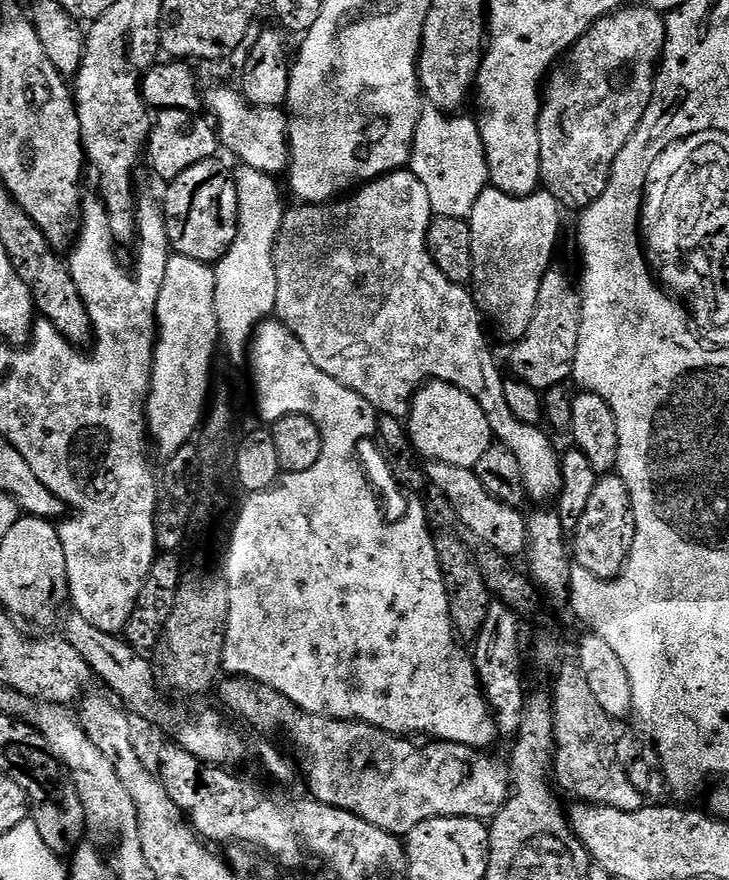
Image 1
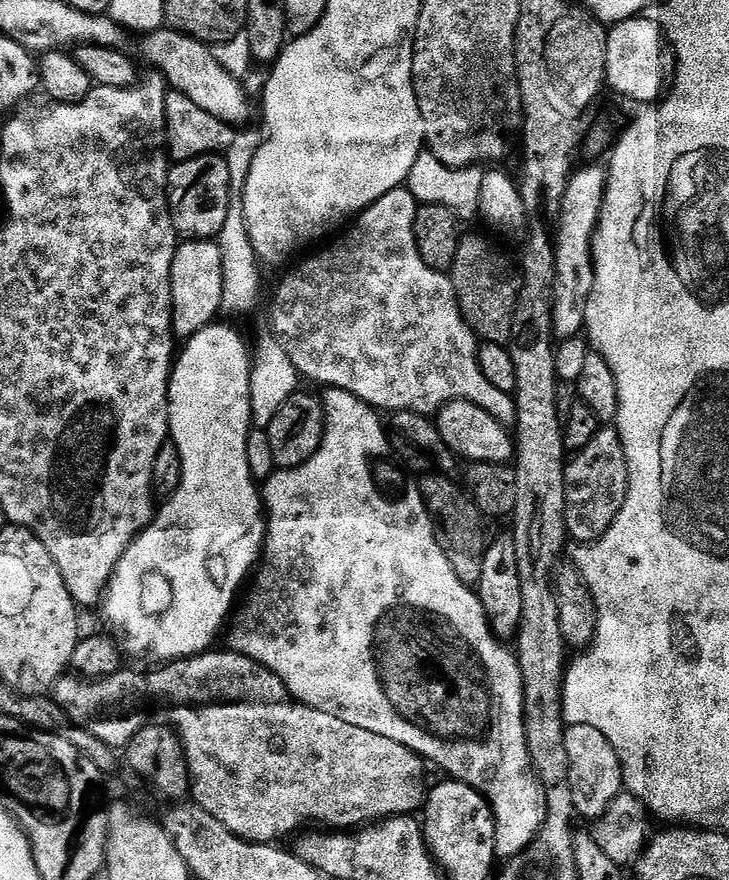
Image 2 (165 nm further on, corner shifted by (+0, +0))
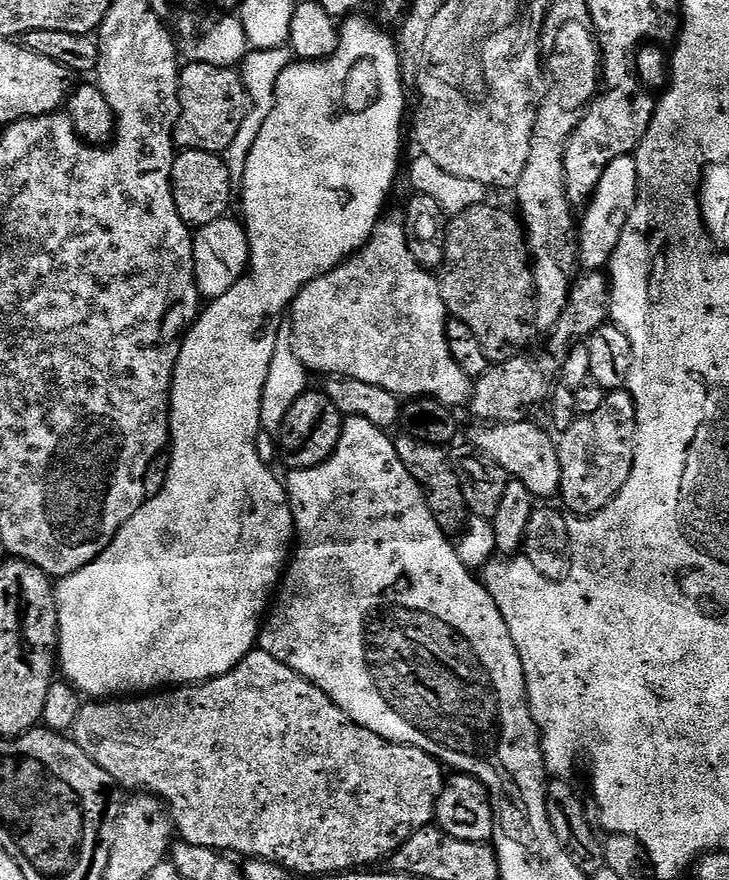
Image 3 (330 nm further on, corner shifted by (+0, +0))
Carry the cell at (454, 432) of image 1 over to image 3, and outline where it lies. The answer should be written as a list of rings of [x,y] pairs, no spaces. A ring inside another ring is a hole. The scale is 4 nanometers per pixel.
[[[526,419],[509,424],[476,426],[480,428],[472,432],[472,440],[477,444],[473,445],[483,455],[498,462],[498,466],[502,466],[502,470],[506,470],[511,479],[521,480],[526,490],[530,490],[533,496],[537,498],[555,497],[559,493],[562,482],[562,466],[556,449],[557,441],[553,437],[551,440],[538,425],[532,423],[531,419]]]

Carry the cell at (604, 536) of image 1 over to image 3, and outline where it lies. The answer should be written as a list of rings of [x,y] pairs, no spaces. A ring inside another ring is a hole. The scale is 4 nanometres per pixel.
[[[627,390],[609,392],[606,402],[594,414],[577,415],[573,425],[559,433],[556,449],[562,466],[562,482],[558,496],[564,499],[563,507],[573,517],[593,516],[618,498],[634,470],[637,434],[638,414],[634,398]]]

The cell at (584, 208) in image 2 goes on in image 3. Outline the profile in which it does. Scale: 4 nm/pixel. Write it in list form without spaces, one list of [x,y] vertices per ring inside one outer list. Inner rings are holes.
[[[635,155],[619,156],[610,162],[602,176],[602,182],[594,190],[592,199],[588,201],[578,220],[580,237],[580,263],[588,270],[604,270],[612,263],[612,255],[618,246],[618,238],[622,238],[622,230],[634,210],[636,187],[638,186],[638,170]]]

